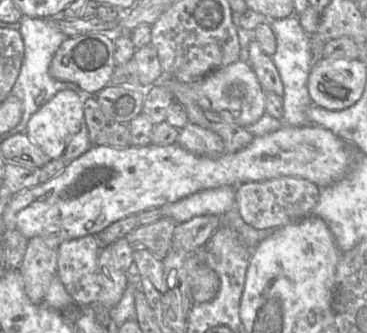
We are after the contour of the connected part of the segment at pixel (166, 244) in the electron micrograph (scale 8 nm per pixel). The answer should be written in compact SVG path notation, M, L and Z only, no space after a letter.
M162 217L152 224L139 226L124 238L134 248L147 248L163 260L172 250L172 239L177 224L172 218Z

